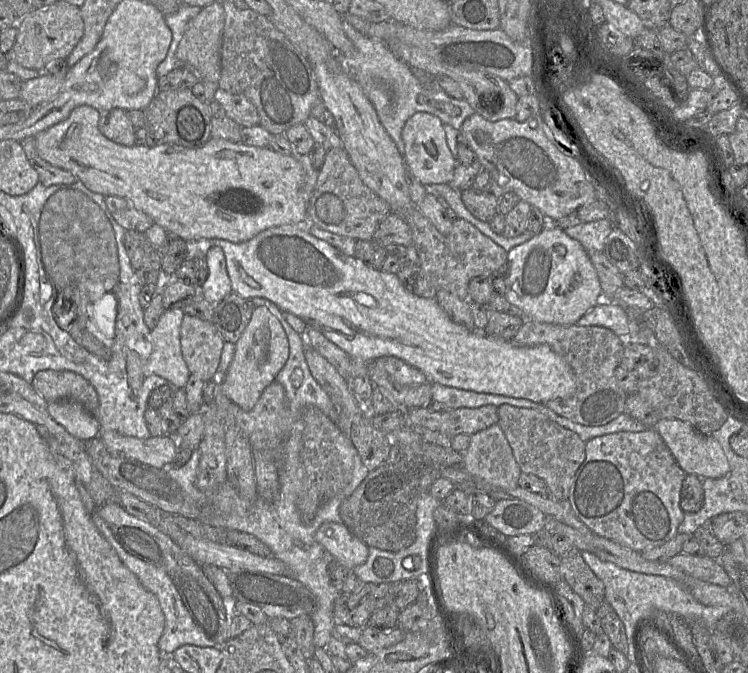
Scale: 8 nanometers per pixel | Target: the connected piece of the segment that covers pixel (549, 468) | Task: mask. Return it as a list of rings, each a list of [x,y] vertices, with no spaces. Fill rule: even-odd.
[[[502,404],[497,409],[502,429],[521,471],[543,479],[550,497],[567,501],[573,476],[585,460],[585,443],[573,431],[562,427],[534,409]]]

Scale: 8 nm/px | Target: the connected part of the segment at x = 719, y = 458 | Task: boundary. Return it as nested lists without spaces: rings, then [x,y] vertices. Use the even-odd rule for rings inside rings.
[[[662,419],[653,428],[686,474],[697,475],[700,480],[703,480],[704,478],[721,478],[729,472],[728,459],[720,443],[711,435],[704,435],[689,423],[678,419]]]

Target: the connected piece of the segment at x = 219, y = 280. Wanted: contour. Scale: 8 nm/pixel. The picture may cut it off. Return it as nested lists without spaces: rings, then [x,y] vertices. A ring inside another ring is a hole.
[[[211,246],[205,258],[208,267],[208,277],[201,286],[202,297],[212,304],[217,304],[232,293],[225,256],[220,247]]]

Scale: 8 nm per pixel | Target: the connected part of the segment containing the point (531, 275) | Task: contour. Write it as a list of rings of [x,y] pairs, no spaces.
[[[545,216],[545,227],[528,241],[507,253],[506,299],[523,310],[528,319],[557,325],[573,325],[596,306],[602,294],[597,272],[584,249],[564,229],[549,226],[552,218]]]

